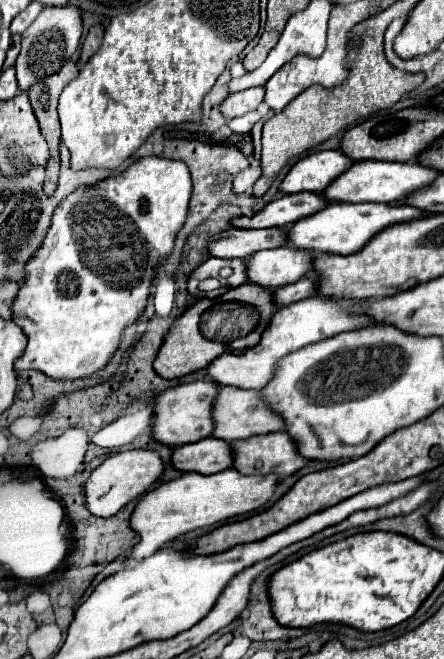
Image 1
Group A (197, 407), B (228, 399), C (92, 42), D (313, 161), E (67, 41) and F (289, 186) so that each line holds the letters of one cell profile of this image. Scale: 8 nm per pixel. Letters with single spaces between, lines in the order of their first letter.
A
B
C
D F
E

